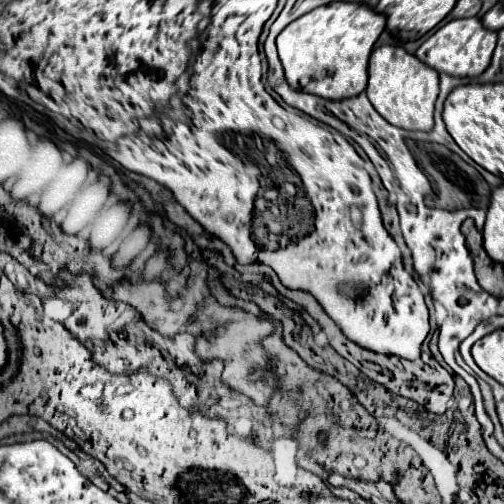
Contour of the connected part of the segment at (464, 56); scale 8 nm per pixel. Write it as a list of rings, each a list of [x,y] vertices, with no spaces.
[[[460,18],[440,26],[426,42],[422,42],[422,46],[416,50],[416,56],[430,68],[450,76],[478,76],[488,68],[494,46],[496,32],[484,28],[478,18]]]

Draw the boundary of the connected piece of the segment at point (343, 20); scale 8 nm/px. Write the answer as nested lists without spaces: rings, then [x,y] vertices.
[[[332,2],[304,14],[300,20],[296,18],[276,38],[288,84],[300,92],[312,92],[330,100],[358,96],[366,88],[368,56],[384,24],[384,14],[362,2]]]

